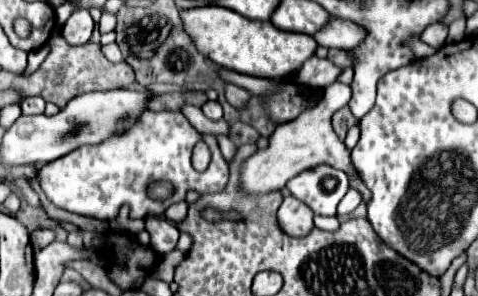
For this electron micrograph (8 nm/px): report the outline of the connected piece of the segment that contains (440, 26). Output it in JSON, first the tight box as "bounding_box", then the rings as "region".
{"bounding_box":[421,23,449,49],"region":[[[431,23],[431,25],[421,33],[421,39],[423,39],[427,45],[439,49],[441,45],[445,45],[447,35],[449,35],[449,27],[447,27],[445,23]]]}

